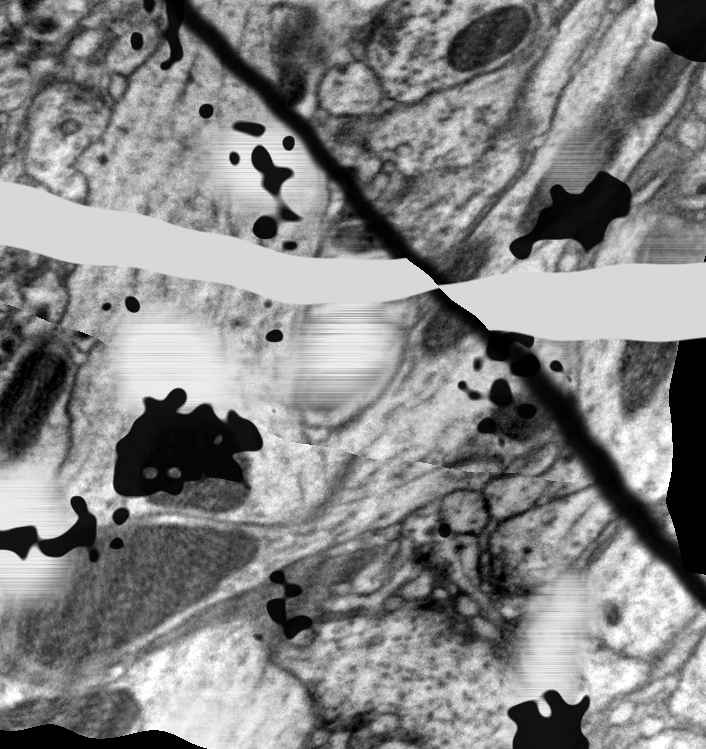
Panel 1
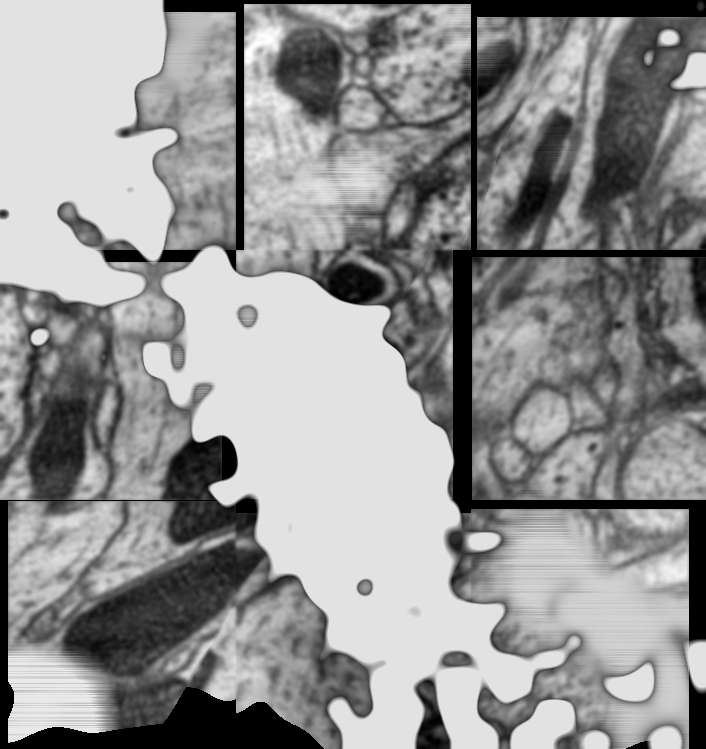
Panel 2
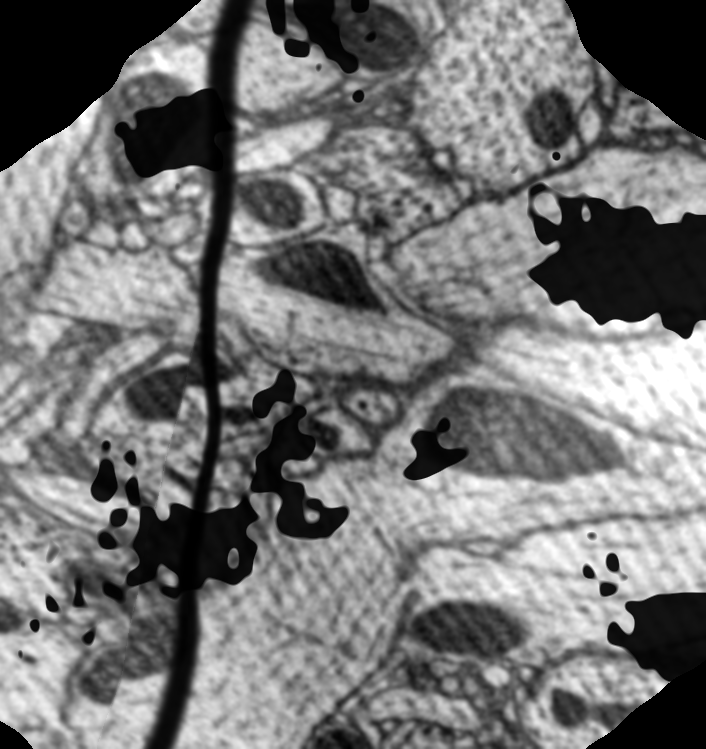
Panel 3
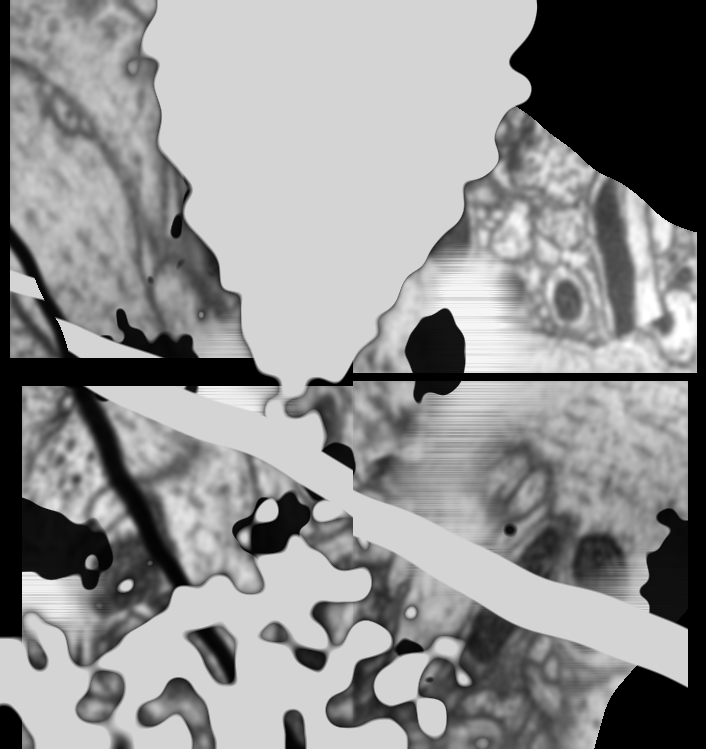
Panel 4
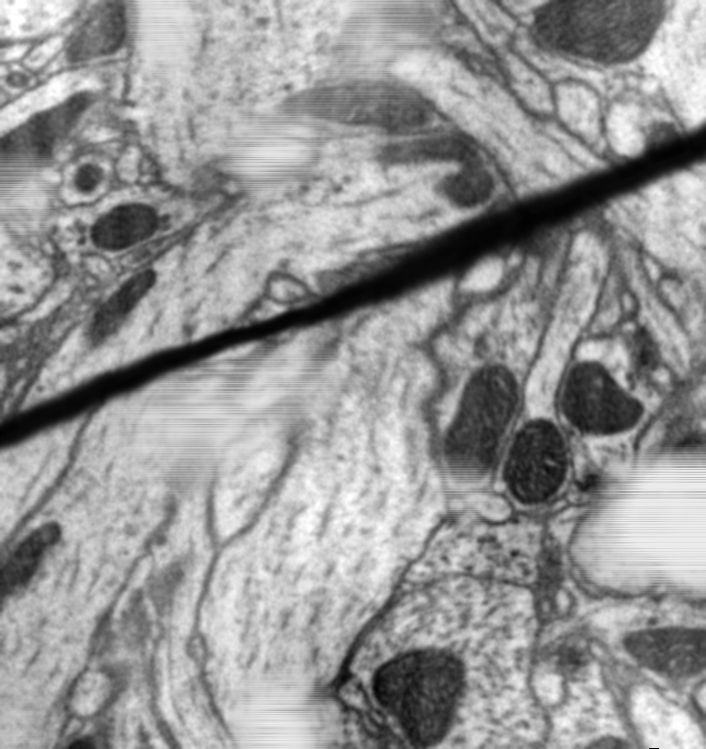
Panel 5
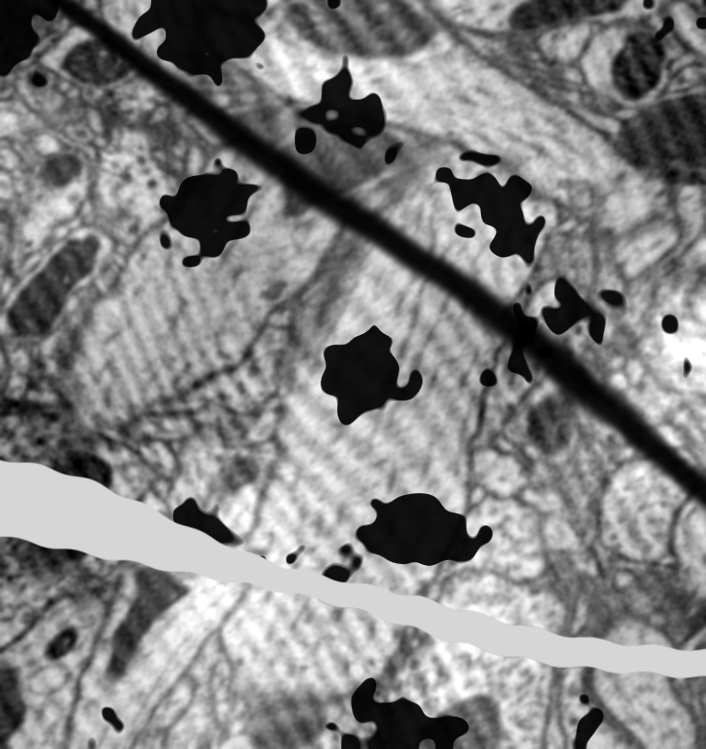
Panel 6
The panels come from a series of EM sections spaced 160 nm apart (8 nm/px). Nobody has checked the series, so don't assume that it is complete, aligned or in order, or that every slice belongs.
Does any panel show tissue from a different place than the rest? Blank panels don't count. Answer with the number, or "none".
none

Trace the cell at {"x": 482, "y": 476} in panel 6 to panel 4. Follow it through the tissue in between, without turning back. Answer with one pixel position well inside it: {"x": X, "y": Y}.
{"x": 107, "y": 507}

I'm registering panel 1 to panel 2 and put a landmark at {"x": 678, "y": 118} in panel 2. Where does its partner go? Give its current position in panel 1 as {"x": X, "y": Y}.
{"x": 640, "y": 147}

